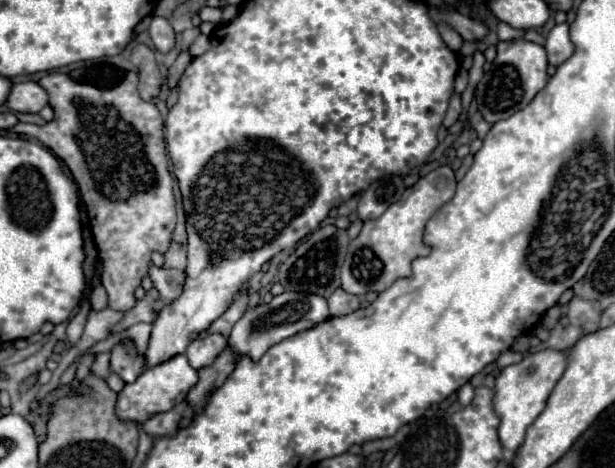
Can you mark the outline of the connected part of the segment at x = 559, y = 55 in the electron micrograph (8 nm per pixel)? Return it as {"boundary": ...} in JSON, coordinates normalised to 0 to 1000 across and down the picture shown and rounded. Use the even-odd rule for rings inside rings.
{"boundary":[[[906,51],[886,90],[886,107],[889,107],[889,128],[896,141],[909,141],[915,137],[922,124],[928,124],[928,115],[935,111],[935,98],[925,81],[925,51]]]}

